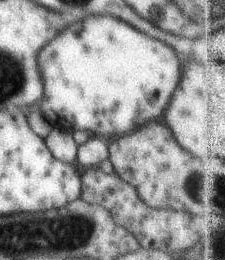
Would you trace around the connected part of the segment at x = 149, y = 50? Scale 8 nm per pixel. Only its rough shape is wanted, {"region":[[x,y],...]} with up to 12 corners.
{"region":[[114,16],[40,50],[44,110],[107,139],[160,118],[174,48]]}

